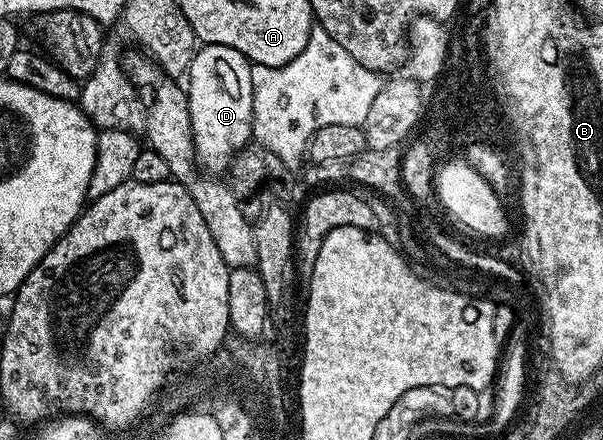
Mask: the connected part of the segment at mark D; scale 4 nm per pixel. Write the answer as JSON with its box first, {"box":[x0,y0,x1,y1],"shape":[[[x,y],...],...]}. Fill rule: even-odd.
{"box":[185,44,255,174],"shape":[[[220,44],[202,45],[191,59],[185,91],[197,163],[208,174],[226,173],[236,153],[252,143],[251,119],[255,91],[251,81],[251,65],[251,61],[237,50]]]}

